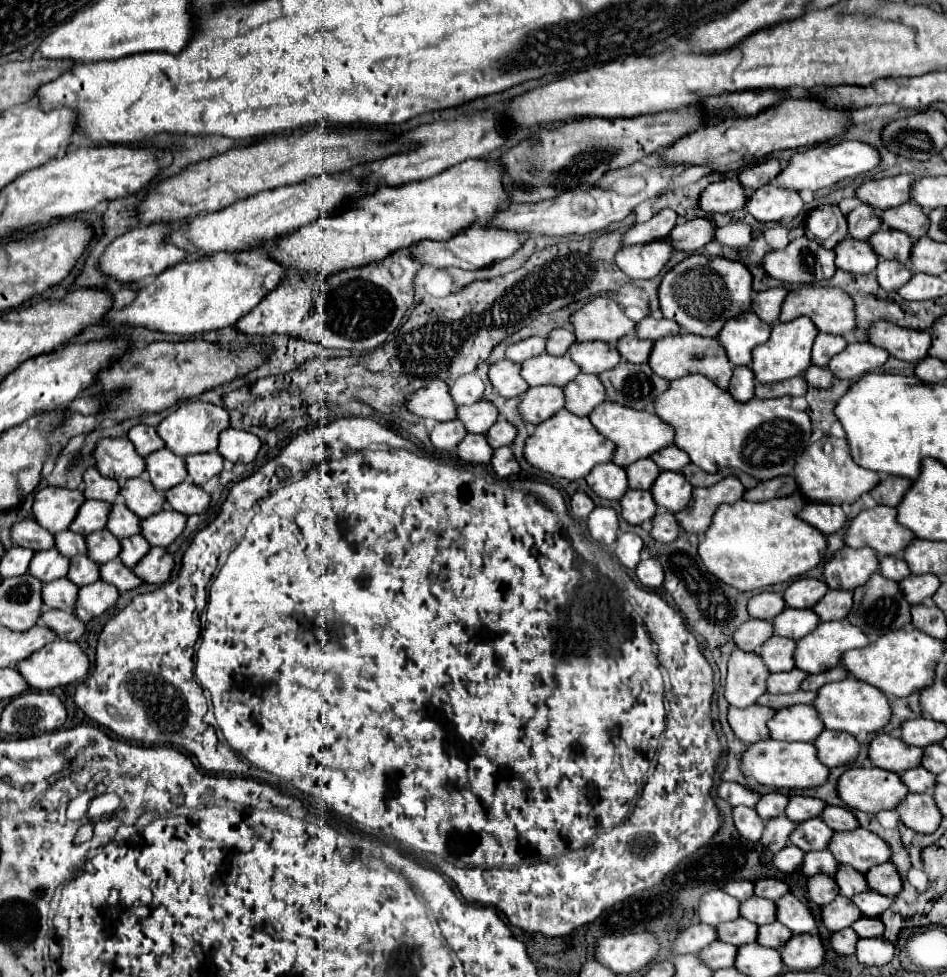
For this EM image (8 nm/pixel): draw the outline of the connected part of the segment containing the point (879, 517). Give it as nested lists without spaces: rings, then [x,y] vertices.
[[[875,505],[873,509],[863,509],[851,523],[849,529],[843,537],[843,543],[847,547],[853,549],[861,549],[861,547],[871,547],[879,557],[885,555],[901,555],[905,545],[909,545],[909,541],[913,541],[913,533],[909,533],[909,529],[905,529],[903,525],[897,525],[897,511],[893,507],[887,505]]]

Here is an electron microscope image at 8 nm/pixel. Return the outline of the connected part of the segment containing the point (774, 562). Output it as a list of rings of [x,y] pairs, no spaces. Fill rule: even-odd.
[[[799,493],[763,503],[741,499],[733,505],[719,505],[705,531],[705,539],[699,543],[699,557],[707,571],[739,591],[755,591],[813,569],[823,559],[827,539],[821,531],[797,517],[801,505],[805,501]]]

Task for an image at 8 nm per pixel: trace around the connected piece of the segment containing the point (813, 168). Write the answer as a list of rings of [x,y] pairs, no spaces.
[[[843,139],[837,145],[815,145],[807,151],[795,153],[789,159],[787,167],[781,169],[781,173],[775,177],[775,183],[777,183],[777,187],[783,187],[783,189],[795,189],[799,192],[804,203],[811,203],[813,194],[817,189],[831,187],[845,177],[871,171],[877,165],[879,165],[879,151],[875,147],[871,147],[867,143],[861,143],[861,141]]]

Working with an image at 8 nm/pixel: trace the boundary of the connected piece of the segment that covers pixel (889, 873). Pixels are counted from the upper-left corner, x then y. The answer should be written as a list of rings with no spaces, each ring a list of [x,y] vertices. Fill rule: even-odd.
[[[875,865],[873,869],[865,871],[865,881],[867,881],[867,887],[875,893],[881,893],[881,895],[897,895],[901,891],[901,877],[895,869],[895,865]]]

